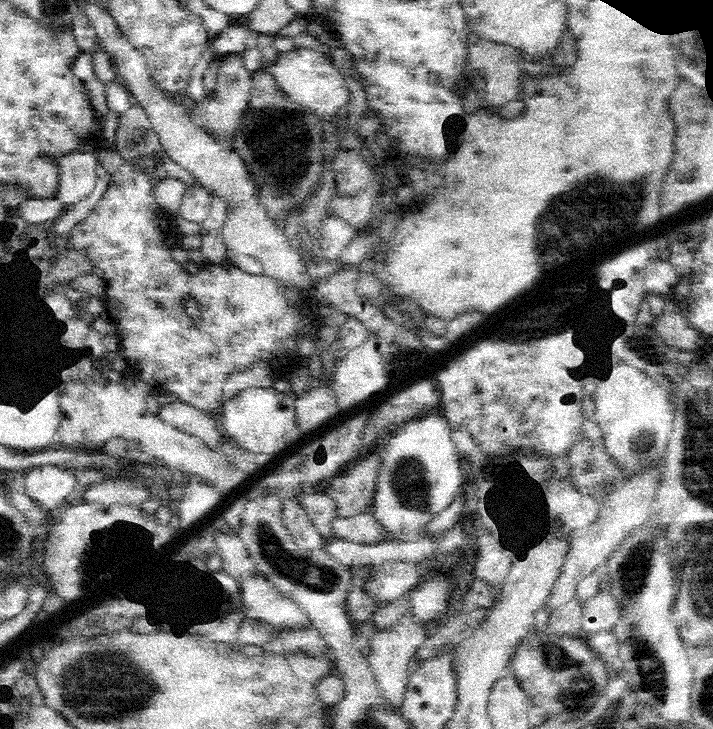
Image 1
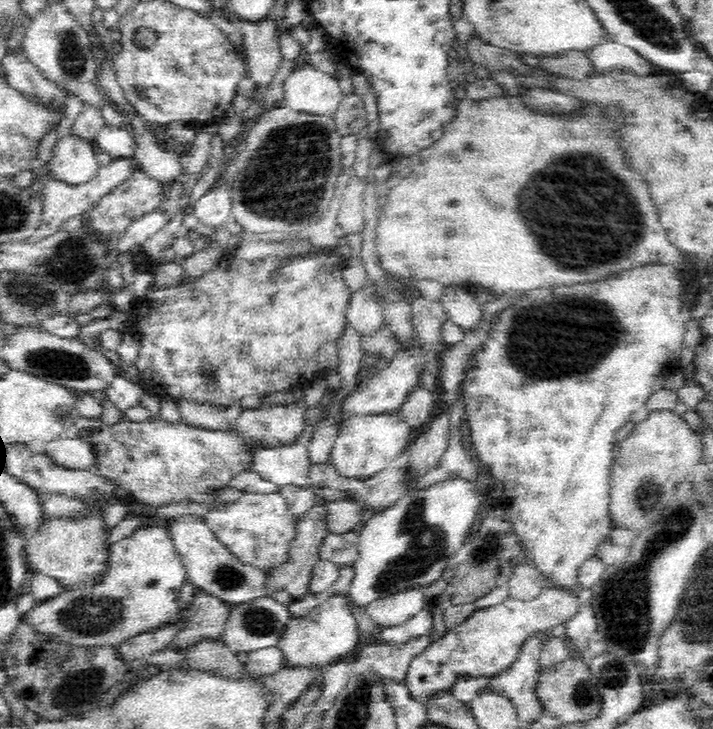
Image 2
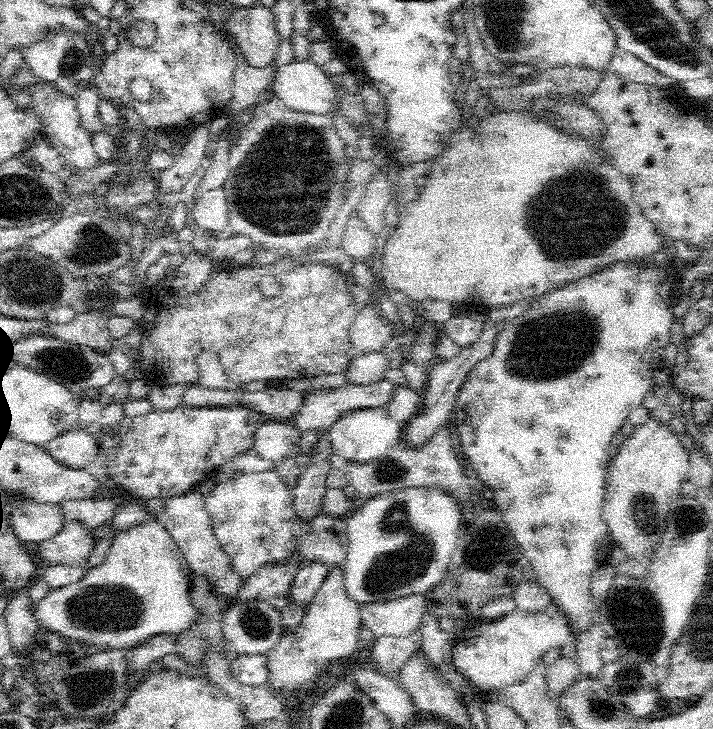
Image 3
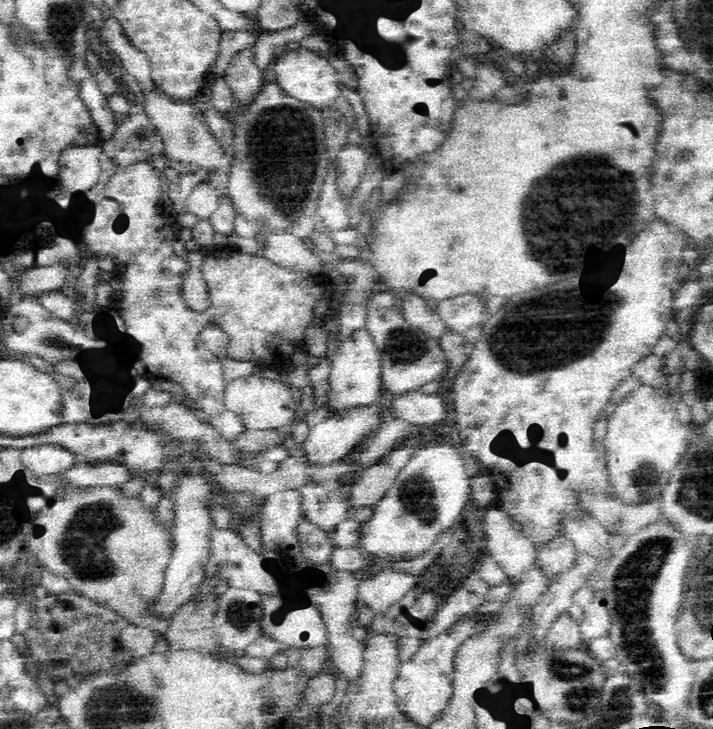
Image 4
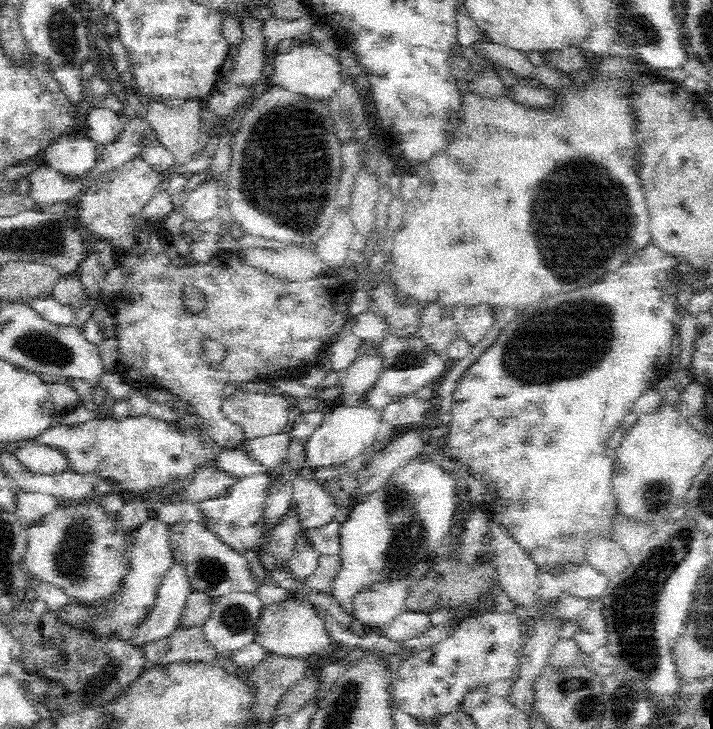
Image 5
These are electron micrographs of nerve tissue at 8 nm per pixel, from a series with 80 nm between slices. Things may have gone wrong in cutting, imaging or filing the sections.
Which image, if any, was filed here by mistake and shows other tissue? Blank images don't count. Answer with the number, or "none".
none

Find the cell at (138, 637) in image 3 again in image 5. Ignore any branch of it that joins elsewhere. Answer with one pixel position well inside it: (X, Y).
(152, 557)

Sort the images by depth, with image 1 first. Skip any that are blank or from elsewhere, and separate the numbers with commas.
1, 4, 5, 2, 3

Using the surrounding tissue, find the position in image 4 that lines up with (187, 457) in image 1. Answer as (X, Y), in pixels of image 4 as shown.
(178, 435)

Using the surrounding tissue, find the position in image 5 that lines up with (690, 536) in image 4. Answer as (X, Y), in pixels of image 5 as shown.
(699, 543)

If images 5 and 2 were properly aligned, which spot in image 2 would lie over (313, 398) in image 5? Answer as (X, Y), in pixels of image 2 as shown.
(323, 404)

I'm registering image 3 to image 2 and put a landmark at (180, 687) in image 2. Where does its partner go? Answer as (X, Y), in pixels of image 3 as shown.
(182, 683)

